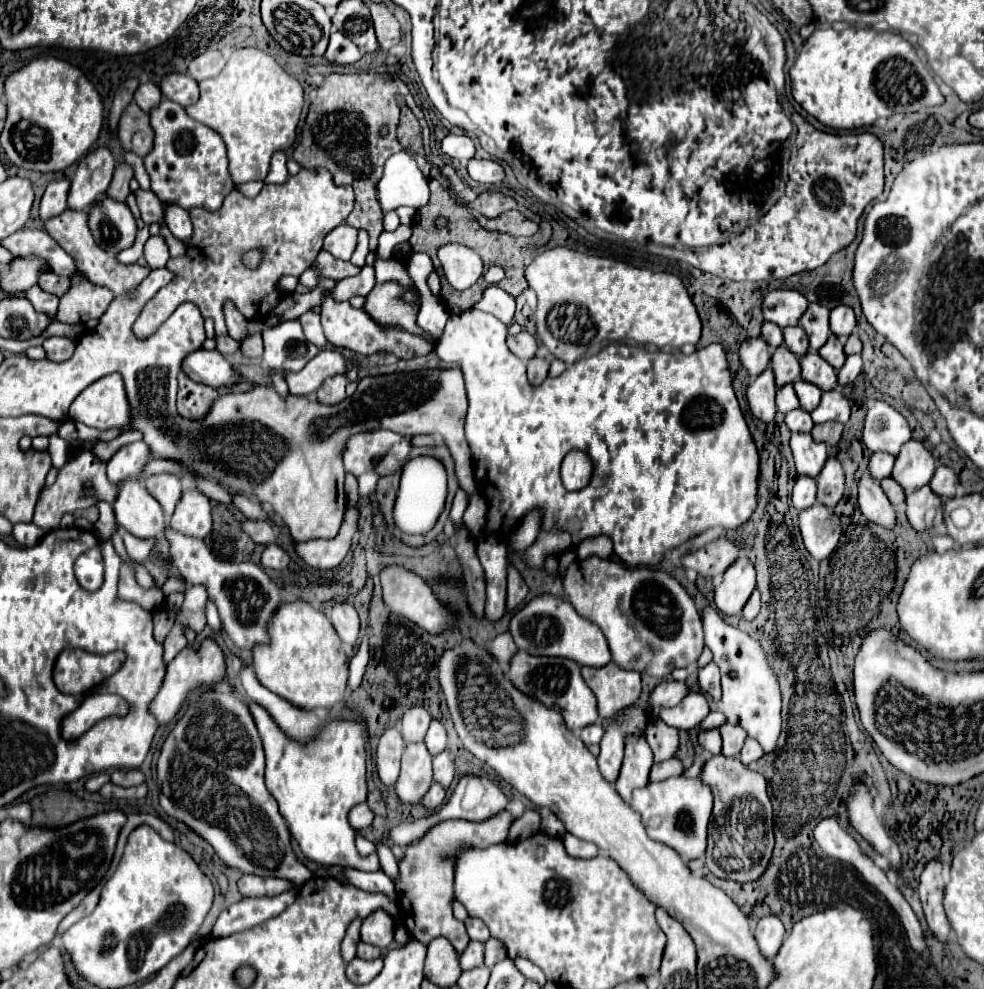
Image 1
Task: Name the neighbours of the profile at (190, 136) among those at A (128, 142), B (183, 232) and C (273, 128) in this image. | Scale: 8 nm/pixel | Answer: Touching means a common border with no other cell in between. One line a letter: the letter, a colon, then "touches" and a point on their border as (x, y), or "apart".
A: touches (154, 136)
B: touches (179, 206)
C: touches (221, 138)

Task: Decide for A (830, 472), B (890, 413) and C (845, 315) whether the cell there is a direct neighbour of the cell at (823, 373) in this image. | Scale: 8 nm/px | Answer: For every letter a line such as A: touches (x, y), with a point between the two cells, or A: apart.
A: apart
B: apart
C: apart

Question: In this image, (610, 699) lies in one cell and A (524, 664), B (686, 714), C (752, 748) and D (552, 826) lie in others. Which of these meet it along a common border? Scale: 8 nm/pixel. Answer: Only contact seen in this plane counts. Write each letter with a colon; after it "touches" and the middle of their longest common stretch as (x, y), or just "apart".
A: touches (592, 691)
B: apart
C: apart
D: apart

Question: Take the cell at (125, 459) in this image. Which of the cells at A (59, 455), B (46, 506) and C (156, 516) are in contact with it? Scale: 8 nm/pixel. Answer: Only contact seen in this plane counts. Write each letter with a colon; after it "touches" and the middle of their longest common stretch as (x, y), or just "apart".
A: apart
B: touches (107, 475)
C: touches (129, 478)

